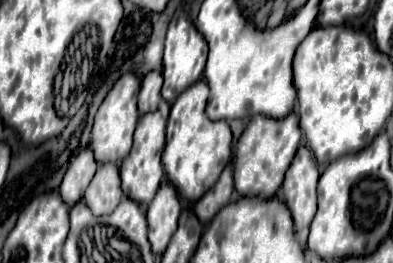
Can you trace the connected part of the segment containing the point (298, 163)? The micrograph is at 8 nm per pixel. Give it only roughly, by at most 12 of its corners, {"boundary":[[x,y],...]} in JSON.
{"boundary":[[300,146],[282,184],[294,230],[316,214],[320,168]]}

